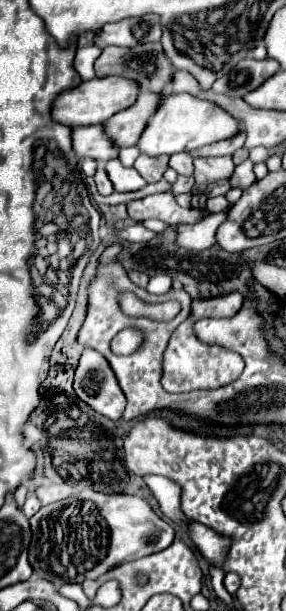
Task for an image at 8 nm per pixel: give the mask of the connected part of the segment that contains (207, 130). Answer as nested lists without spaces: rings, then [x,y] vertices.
[[[168,91],[160,97],[156,113],[148,119],[144,133],[140,135],[136,147],[146,155],[172,155],[180,151],[194,151],[202,145],[228,139],[240,131],[240,121],[236,121],[228,111],[216,107],[210,101],[198,99],[190,93]]]

